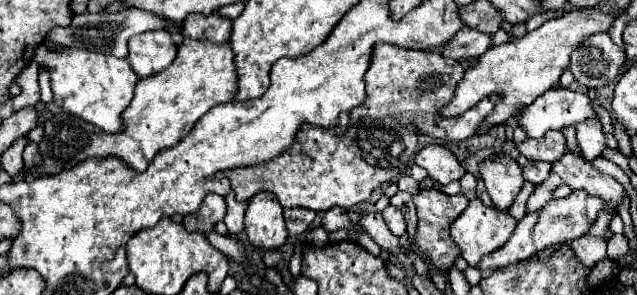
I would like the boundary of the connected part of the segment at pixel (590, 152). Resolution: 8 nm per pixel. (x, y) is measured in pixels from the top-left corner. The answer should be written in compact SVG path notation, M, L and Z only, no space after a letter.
M584 120L584 124L578 124L576 126L576 138L578 138L582 154L588 160L600 156L602 148L606 146L602 124L598 120Z

